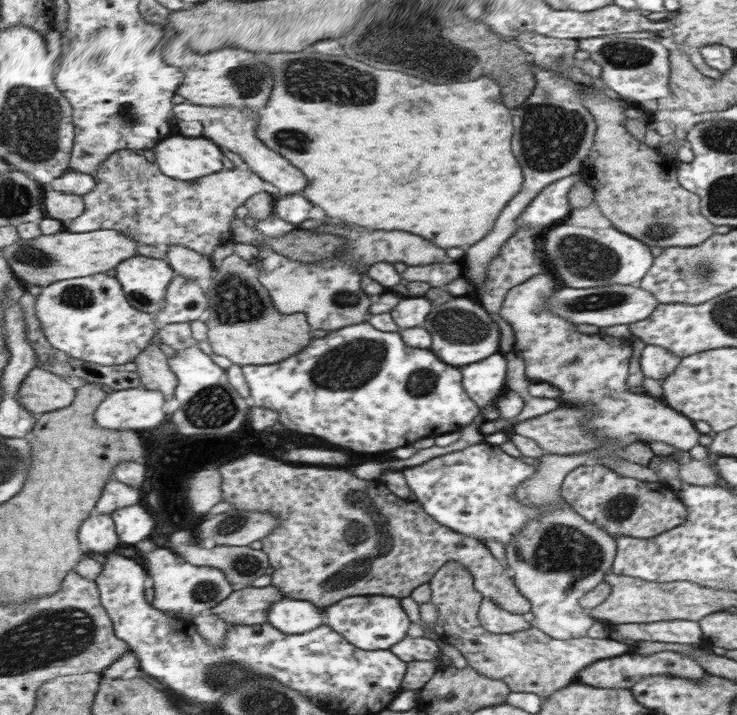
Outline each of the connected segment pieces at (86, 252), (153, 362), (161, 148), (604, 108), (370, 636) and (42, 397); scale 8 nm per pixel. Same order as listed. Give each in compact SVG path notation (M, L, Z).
M98 230L92 234L60 232L36 240L22 240L4 250L13 272L28 285L47 287L74 278L113 274L124 261L139 255L139 244L120 230Z
M159 344L148 345L134 359L138 367L138 375L142 387L148 390L159 390L167 399L174 396L177 379L169 368L168 358L160 349Z
M172 136L154 148L156 164L170 178L191 181L224 169L222 152L209 138Z
M584 85L583 105L594 115L595 121L598 123L598 131L594 138L594 148L591 149L590 156L586 158L586 163L582 166L580 178L596 190L599 209L615 223L616 227L619 227L620 231L623 231L623 234L640 239L642 243L652 247L689 248L699 246L706 239L712 237L714 225L712 225L711 219L703 215L698 195L689 191L679 182L679 162L667 158L654 147L648 148L648 145L632 138L632 134L628 134L626 131L624 122L627 117L624 115L624 109L627 108L628 101L610 99L610 97L590 92L594 92L594 86Z
M346 596L325 611L328 616L327 625L362 650L388 650L407 637L406 632L411 624L408 614L400 605L400 599L393 596Z
M36 368L19 390L21 403L37 416L74 404L78 389L58 374Z

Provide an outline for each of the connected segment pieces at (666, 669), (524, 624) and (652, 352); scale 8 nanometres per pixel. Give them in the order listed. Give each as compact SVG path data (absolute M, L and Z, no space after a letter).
M660 651L651 655L638 653L626 653L619 657L596 661L588 668L582 670L574 678L580 683L587 683L588 686L598 686L600 688L631 688L640 682L645 676L677 676L678 678L703 678L705 670L695 661L694 657L674 651Z
M483 597L481 602L478 618L482 625L494 634L518 633L532 627L531 621L526 621L522 615L512 614L493 599L486 597Z
M646 345L640 359L643 377L663 382L676 370L681 359L664 347Z

